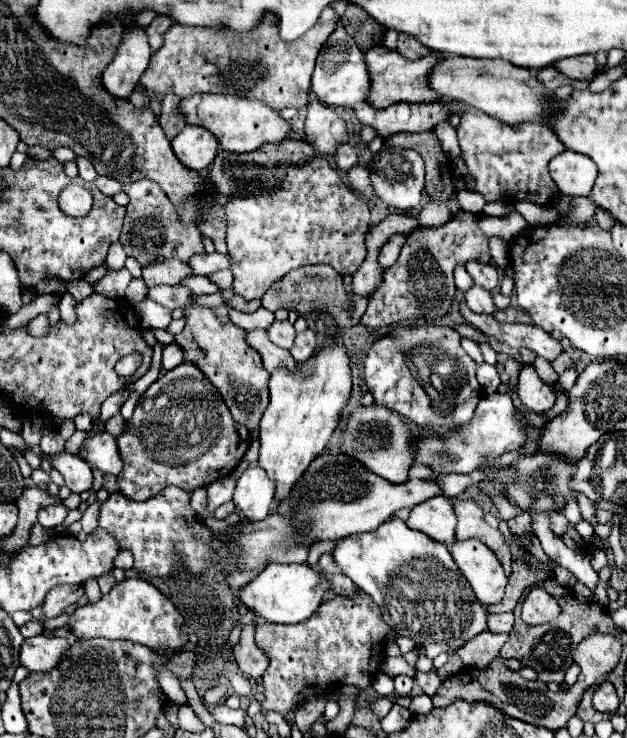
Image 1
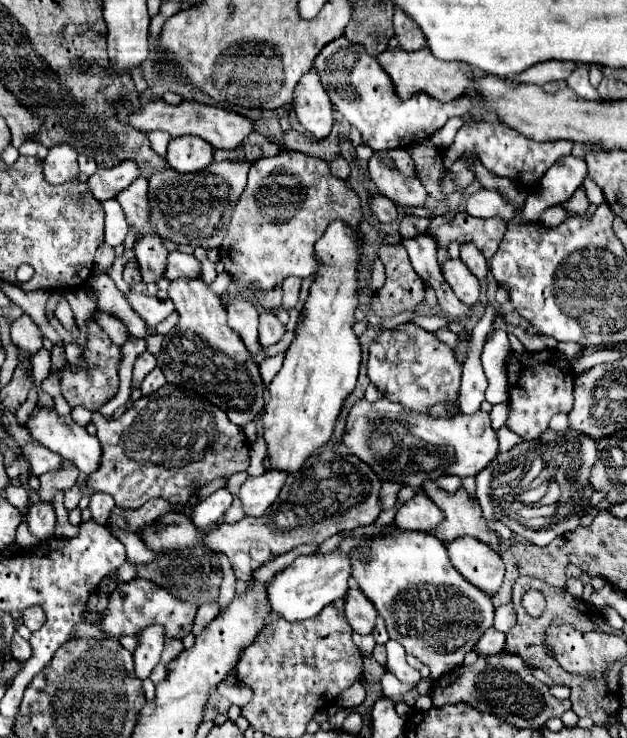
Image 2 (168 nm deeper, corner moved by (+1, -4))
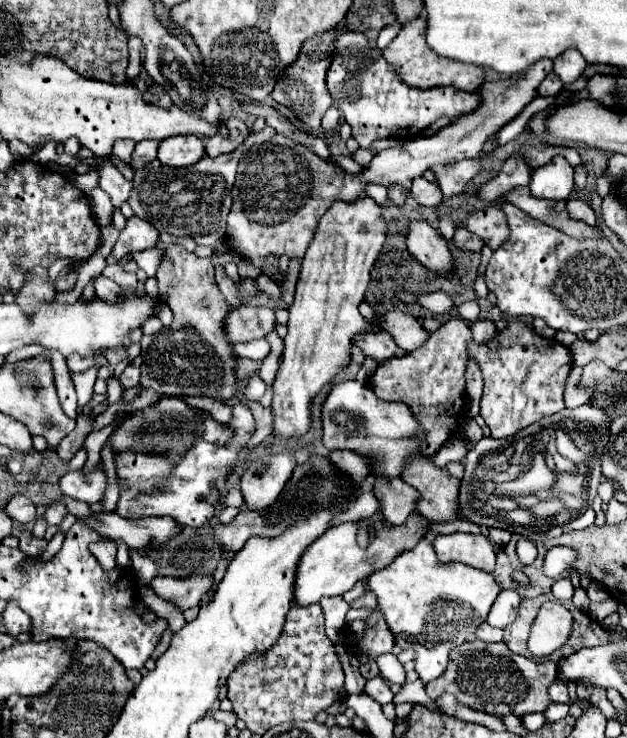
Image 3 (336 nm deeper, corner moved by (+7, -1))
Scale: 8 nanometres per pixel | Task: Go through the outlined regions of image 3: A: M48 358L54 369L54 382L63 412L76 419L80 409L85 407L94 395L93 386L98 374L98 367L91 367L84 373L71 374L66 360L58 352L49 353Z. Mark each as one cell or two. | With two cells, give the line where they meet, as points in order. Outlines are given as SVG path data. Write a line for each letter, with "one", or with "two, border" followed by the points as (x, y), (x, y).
A: two, border (72, 374), (71, 380), (74, 385), (77, 407), (79, 409)

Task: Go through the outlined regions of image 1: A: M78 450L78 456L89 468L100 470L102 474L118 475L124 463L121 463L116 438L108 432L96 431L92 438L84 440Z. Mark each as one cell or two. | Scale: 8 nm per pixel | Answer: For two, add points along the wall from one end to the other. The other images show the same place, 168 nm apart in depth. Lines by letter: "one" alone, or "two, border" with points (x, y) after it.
A: one

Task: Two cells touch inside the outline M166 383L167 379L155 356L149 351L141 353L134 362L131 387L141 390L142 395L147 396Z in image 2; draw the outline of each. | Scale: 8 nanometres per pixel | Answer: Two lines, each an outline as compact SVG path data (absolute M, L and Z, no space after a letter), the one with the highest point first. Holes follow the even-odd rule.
M146 351L139 355L134 362L132 372L131 387L141 390L141 383L147 377L147 374L157 367L157 359L151 352Z
M159 365L154 370L151 370L147 377L141 383L141 393L143 396L150 395L151 393L161 388L167 383L163 370Z

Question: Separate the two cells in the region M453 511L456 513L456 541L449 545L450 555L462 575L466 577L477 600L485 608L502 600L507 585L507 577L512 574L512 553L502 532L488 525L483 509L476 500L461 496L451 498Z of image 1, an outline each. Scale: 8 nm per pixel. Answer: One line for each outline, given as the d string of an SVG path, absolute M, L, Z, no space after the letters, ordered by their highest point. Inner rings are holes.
M461 496L451 498L453 511L456 513L456 541L477 538L490 548L500 561L507 577L512 574L512 553L502 532L488 525L483 509L476 500L464 499Z
M477 538L457 541L448 547L477 600L485 608L500 602L505 594L507 576L490 548Z

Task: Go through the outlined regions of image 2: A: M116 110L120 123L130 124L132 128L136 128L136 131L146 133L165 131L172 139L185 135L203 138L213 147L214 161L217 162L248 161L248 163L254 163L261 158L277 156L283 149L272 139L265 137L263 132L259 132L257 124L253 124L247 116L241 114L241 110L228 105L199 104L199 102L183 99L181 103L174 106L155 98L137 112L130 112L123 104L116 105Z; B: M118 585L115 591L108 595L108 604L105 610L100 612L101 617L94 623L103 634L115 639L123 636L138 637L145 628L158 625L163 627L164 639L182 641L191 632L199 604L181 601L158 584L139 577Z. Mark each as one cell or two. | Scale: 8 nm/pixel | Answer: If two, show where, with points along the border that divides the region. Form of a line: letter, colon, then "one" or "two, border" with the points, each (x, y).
A: two, border (256, 130), (252, 130), (231, 150), (214, 149)
B: one

